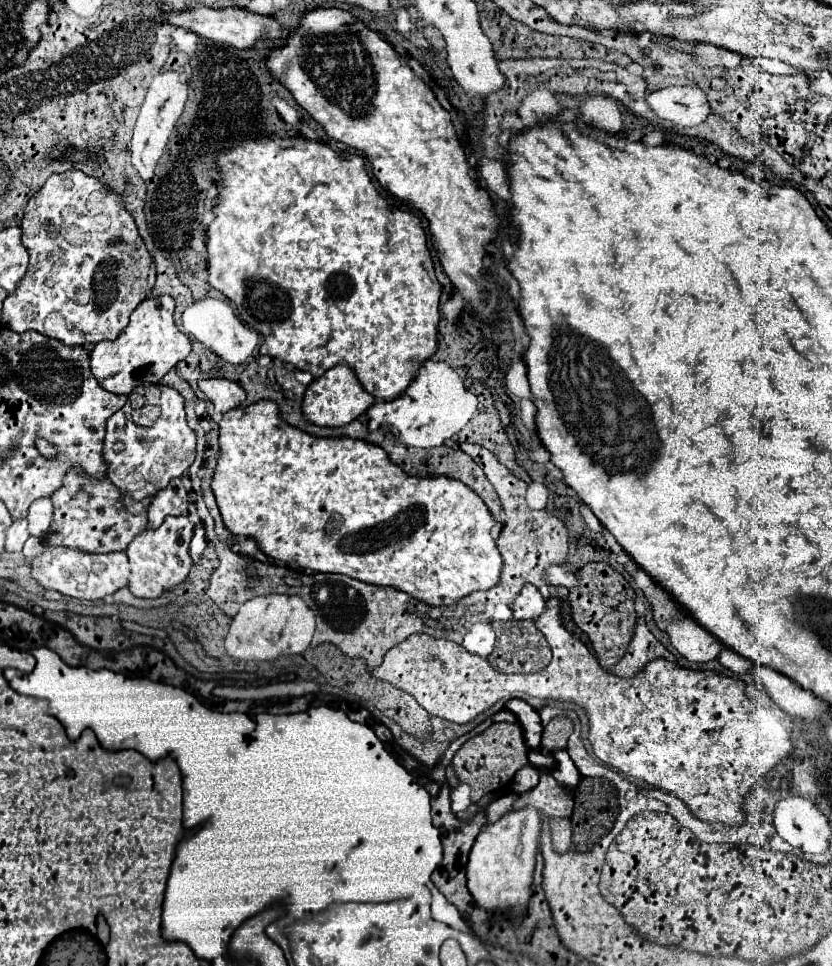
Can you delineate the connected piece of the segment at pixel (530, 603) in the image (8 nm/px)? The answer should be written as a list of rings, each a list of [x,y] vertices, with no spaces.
[[[527,583],[519,591],[517,599],[511,605],[515,619],[537,619],[543,613],[543,609],[545,609],[545,599],[541,597],[539,589],[531,583]]]

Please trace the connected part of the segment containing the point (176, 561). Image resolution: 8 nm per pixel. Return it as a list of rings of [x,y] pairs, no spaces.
[[[179,515],[179,517],[165,517],[159,529],[145,529],[139,533],[131,545],[123,551],[129,561],[129,581],[125,587],[143,599],[161,597],[165,591],[171,591],[179,583],[185,581],[193,561],[189,557],[189,541],[193,537],[193,523]]]

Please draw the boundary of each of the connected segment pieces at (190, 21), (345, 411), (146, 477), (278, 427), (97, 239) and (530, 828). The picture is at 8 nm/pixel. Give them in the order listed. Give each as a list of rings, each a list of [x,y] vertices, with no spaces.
[[[191,5],[183,11],[169,11],[169,13],[163,11],[163,15],[167,17],[167,23],[171,23],[175,27],[185,27],[203,39],[231,45],[235,49],[247,49],[263,35],[269,35],[273,41],[281,39],[281,27],[275,19],[265,17],[265,15],[257,15],[257,13],[249,13],[245,9],[235,9],[235,7],[213,9],[213,7],[205,7],[205,5]]]
[[[337,365],[337,367],[329,369],[325,375],[321,375],[319,379],[315,379],[307,387],[307,393],[305,393],[305,399],[303,399],[303,413],[315,425],[343,427],[347,423],[355,421],[359,415],[363,415],[373,403],[375,403],[375,397],[371,397],[371,393],[367,393],[361,387],[353,369],[347,367],[347,365]]]
[[[147,383],[129,393],[127,403],[107,419],[103,443],[107,477],[135,501],[165,489],[175,477],[183,477],[195,461],[195,433],[185,421],[183,397],[173,387]]]
[[[269,399],[257,401],[249,407],[235,407],[235,409],[227,411],[219,421],[219,447],[221,447],[221,457],[219,457],[215,473],[213,473],[211,489],[215,493],[215,499],[217,499],[221,517],[223,517],[223,525],[233,535],[243,535],[243,537],[255,539],[259,549],[273,559],[279,559],[285,563],[295,561],[303,569],[349,575],[353,579],[359,579],[359,581],[365,581],[371,585],[391,585],[427,605],[449,605],[473,591],[491,589],[499,583],[503,563],[501,563],[501,553],[497,551],[497,545],[491,537],[491,527],[495,525],[495,519],[491,517],[489,509],[479,499],[479,495],[475,491],[471,491],[467,485],[463,485],[461,481],[447,479],[447,477],[411,477],[411,475],[405,475],[397,465],[393,465],[389,461],[387,453],[377,445],[371,445],[365,441],[355,441],[351,437],[323,439],[323,437],[309,435],[297,427],[287,425],[279,417],[279,409],[277,409],[275,401],[269,401]]]
[[[79,169],[51,175],[29,199],[21,231],[23,245],[29,251],[29,269],[17,291],[5,299],[1,323],[15,333],[33,329],[65,345],[95,345],[103,339],[117,339],[127,327],[133,309],[149,297],[155,285],[155,263],[151,263],[151,255],[137,233],[131,213],[125,209],[123,197]]]
[[[535,807],[511,809],[495,823],[487,823],[475,845],[471,847],[467,861],[467,887],[473,899],[487,911],[507,911],[521,915],[531,897],[535,855],[539,845],[541,815]]]

